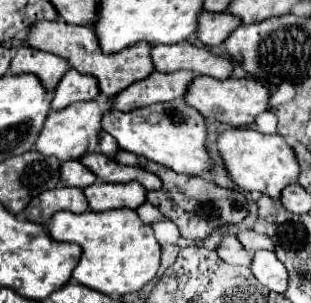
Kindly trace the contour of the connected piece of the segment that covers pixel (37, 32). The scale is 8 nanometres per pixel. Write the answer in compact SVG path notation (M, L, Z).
M41 20L29 28L25 44L35 48L35 50L51 52L59 58L65 58L69 62L69 68L73 68L81 74L95 76L99 80L101 94L107 98L113 98L115 94L123 92L133 82L143 80L153 72L153 62L149 62L149 50L151 48L147 42L137 42L137 44L133 44L133 46L117 52L117 54L103 54L91 26L73 26L73 24L67 24L61 20L53 20L53 22Z

